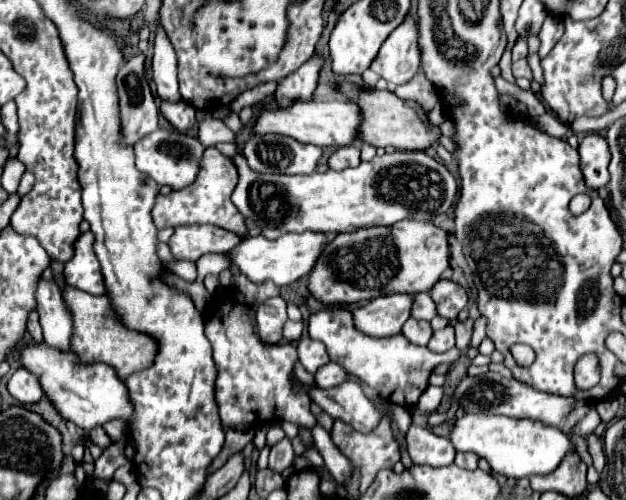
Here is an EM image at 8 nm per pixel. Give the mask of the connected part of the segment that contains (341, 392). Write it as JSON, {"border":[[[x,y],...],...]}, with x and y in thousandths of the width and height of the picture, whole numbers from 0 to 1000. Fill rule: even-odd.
{"border":[[[553,762],[534,778],[492,774],[495,798],[511,810],[530,838],[546,838],[569,862],[594,862],[610,834],[607,822],[588,802],[572,766]]]}

